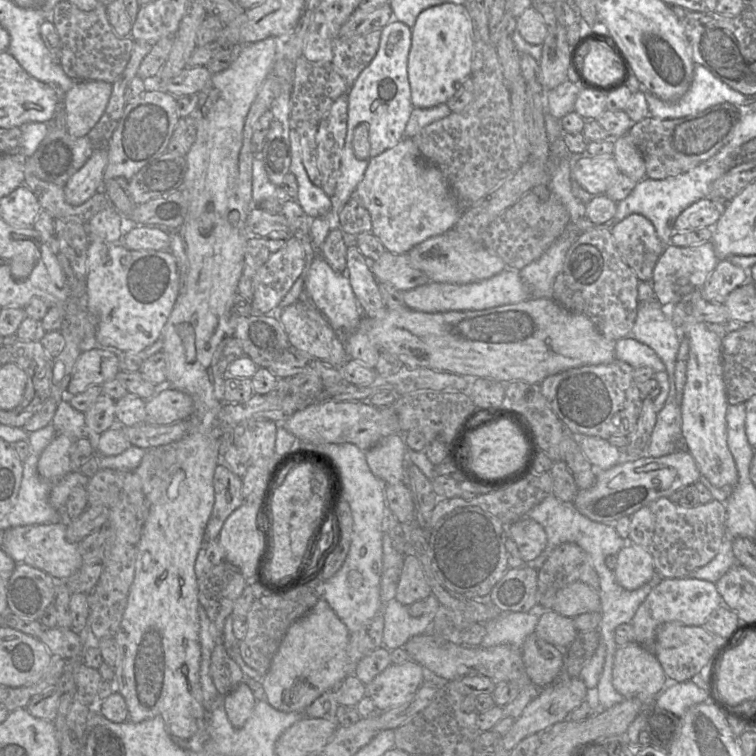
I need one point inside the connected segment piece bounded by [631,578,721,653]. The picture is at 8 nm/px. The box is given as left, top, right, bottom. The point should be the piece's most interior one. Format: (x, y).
(690, 601)

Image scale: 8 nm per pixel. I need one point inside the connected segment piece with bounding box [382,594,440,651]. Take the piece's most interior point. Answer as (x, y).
(399, 626)

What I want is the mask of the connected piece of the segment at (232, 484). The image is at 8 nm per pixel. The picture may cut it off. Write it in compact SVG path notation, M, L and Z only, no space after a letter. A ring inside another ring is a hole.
M219 463L215 468L213 487L214 504L203 541L218 539L226 519L244 503L242 478L234 474L223 463Z

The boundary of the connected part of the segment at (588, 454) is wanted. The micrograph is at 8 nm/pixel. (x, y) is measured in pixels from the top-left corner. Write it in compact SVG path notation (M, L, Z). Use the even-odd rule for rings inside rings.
M575 435L585 457L596 471L612 468L622 460L622 451L596 436Z

